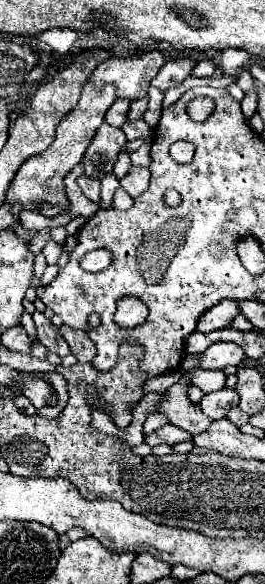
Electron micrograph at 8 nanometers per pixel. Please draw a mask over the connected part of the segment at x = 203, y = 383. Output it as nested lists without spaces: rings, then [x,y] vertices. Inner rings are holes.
[[[202,370],[190,373],[189,379],[193,385],[200,387],[204,393],[212,393],[212,391],[220,391],[226,383],[226,375],[223,371],[218,370]]]

